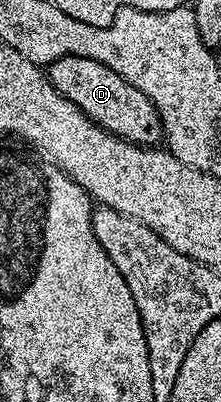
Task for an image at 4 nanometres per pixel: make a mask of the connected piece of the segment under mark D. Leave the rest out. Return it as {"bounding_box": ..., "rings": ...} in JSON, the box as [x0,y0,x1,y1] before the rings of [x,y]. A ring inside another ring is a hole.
{"bounding_box":[45,55,163,146],"rings":[[[64,55],[52,64],[45,66],[46,77],[68,99],[76,103],[88,119],[92,119],[101,129],[107,129],[112,135],[125,137],[133,145],[157,146],[163,140],[162,120],[148,95],[140,87],[132,87],[128,79],[116,75],[112,67],[96,63],[96,59],[84,59],[84,55]]]}

